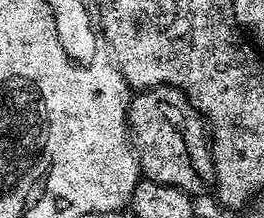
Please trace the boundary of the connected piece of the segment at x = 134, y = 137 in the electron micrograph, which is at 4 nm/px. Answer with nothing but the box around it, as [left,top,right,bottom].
[128,84,216,198]

